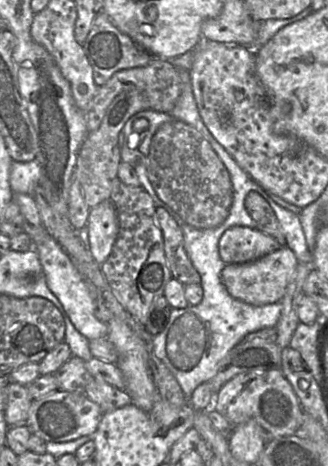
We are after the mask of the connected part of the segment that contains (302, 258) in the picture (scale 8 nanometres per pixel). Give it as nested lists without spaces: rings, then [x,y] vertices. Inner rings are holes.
[[[211,140],[211,148],[221,160],[233,186],[233,202],[226,220],[216,228],[198,229],[183,221],[154,191],[147,175],[147,158],[143,159],[141,169],[134,168],[140,186],[150,195],[156,207],[164,208],[177,222],[183,232],[184,247],[194,268],[201,276],[203,299],[198,305],[188,305],[183,309],[171,309],[170,317],[164,330],[153,336],[153,352],[174,375],[185,397],[190,400],[193,391],[202,383],[210,383],[219,370],[219,362],[251,332],[275,327],[281,316],[281,302],[263,306],[253,306],[233,298],[224,286],[221,273],[227,265],[219,254],[219,240],[223,233],[234,226],[257,228],[257,223],[247,212],[245,198],[250,192],[259,193],[273,209],[281,230],[286,238],[286,246],[291,249],[298,262],[311,263],[312,252],[308,248],[305,235],[297,214],[278,205],[270,195],[242,170],[226,150],[216,141]]]

